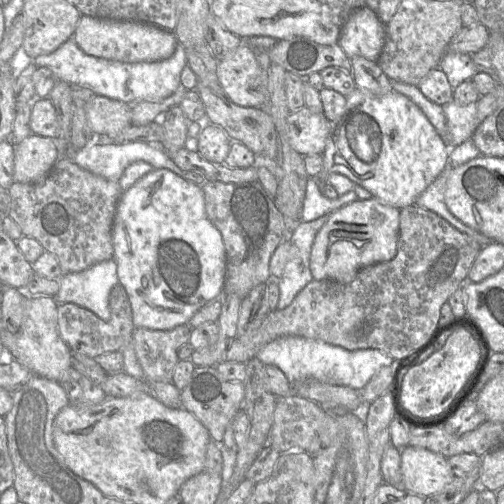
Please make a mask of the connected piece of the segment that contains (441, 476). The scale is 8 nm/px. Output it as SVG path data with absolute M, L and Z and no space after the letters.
M421 447L401 449L402 488L424 498L443 491L453 482L447 458Z

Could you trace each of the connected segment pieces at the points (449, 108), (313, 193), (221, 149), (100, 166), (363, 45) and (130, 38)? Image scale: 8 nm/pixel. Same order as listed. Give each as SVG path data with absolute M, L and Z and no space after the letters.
M454 100L442 105L447 119L451 148L472 138L479 126L477 105L460 105Z
M309 177L303 202L301 221L311 222L324 215L330 215L332 212L356 201L357 199L357 194L354 190L338 197L336 200L328 199L320 192L317 180Z
M212 124L202 129L197 137L198 153L207 161L224 163L232 140L218 125Z
M97 137L97 141L89 143L83 148L73 149L70 146L66 157L81 168L113 181L118 181L124 169L136 161L145 161L152 165L153 168L167 168L184 179L184 171L174 163L169 153L147 142L117 143L110 140L98 140Z
M361 7L347 18L338 44L349 58L361 56L377 61L385 42L385 25L373 10Z
M87 15L81 16L72 38L88 55L124 63L166 60L174 54L178 45L174 32L153 24Z

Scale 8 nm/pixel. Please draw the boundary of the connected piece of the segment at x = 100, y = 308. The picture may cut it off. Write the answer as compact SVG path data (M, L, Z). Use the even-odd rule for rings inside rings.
M114 259L97 263L83 271L64 273L60 288L54 296L58 304L73 303L92 311L103 321L111 317L109 295L119 283Z

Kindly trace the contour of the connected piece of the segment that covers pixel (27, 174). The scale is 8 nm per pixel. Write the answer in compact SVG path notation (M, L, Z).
M33 133L14 145L14 153L13 178L20 183L44 180L59 159L56 141Z

